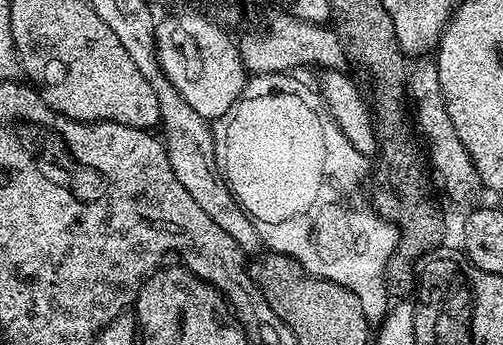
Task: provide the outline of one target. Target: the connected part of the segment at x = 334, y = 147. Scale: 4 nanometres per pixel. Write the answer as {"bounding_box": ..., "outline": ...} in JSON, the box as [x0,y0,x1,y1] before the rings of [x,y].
{"bounding_box":[240,75,400,323],"outline":[[[296,75],[290,76],[290,83],[282,92],[288,93],[288,97],[298,95],[304,109],[308,109],[308,113],[316,117],[316,125],[320,125],[320,181],[316,193],[312,193],[312,201],[308,201],[304,209],[296,209],[296,213],[288,213],[288,217],[280,217],[280,221],[256,217],[249,205],[240,205],[242,211],[246,211],[250,223],[254,223],[254,231],[258,231],[261,242],[271,252],[285,253],[302,263],[307,273],[354,291],[368,322],[379,323],[390,308],[386,271],[390,255],[400,241],[400,231],[372,208],[366,196],[369,158],[354,151],[354,143],[342,135],[323,100],[315,92],[308,93]]]}

